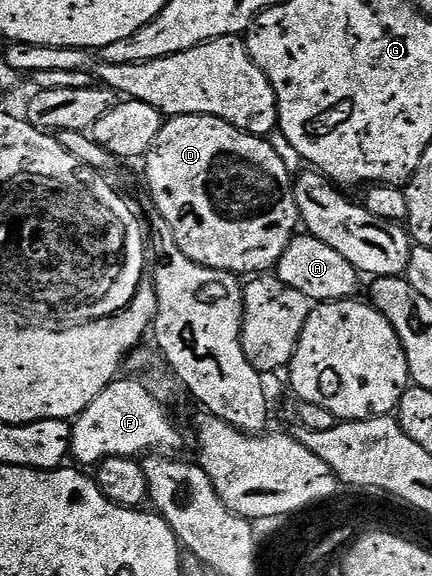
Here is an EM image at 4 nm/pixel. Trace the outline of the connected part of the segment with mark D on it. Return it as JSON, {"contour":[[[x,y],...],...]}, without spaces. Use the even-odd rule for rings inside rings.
{"contour":[[[173,116],[163,123],[157,138],[153,138],[153,146],[149,146],[146,157],[142,161],[142,164],[144,163],[143,176],[147,179],[147,192],[151,195],[151,200],[155,203],[160,218],[164,220],[162,223],[165,225],[166,231],[170,232],[176,246],[181,250],[181,254],[185,254],[185,258],[189,258],[206,268],[233,272],[240,278],[251,278],[256,274],[270,273],[278,264],[281,254],[285,254],[289,242],[294,240],[300,231],[301,221],[295,201],[293,172],[287,169],[282,154],[270,144],[271,142],[270,139],[262,136],[254,136],[248,132],[237,130],[237,126],[212,116]]]}

